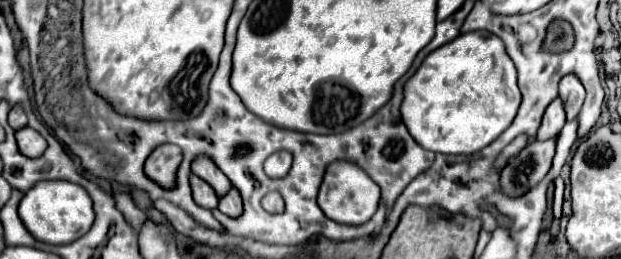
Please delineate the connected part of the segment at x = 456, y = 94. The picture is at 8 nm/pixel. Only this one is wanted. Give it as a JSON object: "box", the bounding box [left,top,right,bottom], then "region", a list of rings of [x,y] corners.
{"box":[402,31,520,155],"region":[[[472,31],[432,51],[406,81],[402,121],[414,141],[432,153],[472,155],[510,127],[520,103],[518,71],[502,41],[492,33]]]}

